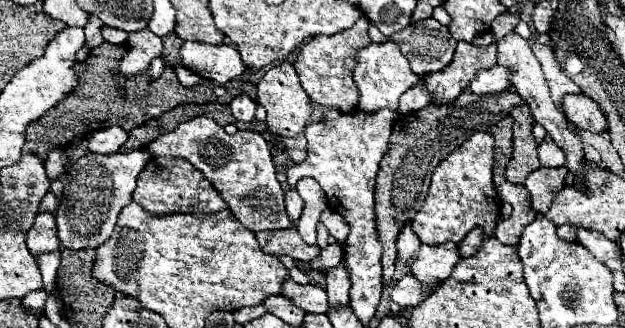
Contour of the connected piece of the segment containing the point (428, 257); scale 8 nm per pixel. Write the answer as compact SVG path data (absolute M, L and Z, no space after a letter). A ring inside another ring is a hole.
M453 241L433 247L421 245L421 251L411 265L411 273L421 283L441 283L451 275L459 259L459 247Z

